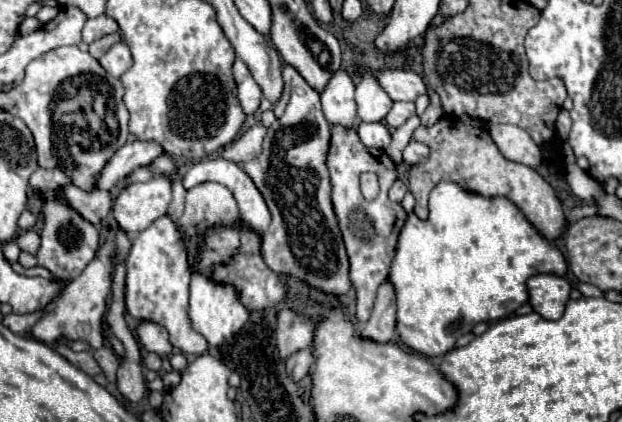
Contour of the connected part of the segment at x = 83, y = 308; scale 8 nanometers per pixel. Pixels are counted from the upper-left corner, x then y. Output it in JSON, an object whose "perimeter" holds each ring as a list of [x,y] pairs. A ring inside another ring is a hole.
{"perimeter":[[[109,229],[105,241],[101,243],[95,259],[85,267],[85,271],[67,285],[63,295],[59,299],[53,299],[45,307],[45,315],[41,321],[31,329],[31,335],[37,341],[43,341],[47,345],[53,345],[59,339],[65,341],[85,341],[91,349],[99,349],[105,339],[101,331],[103,317],[107,315],[107,299],[111,295],[111,283],[113,283],[113,263],[115,263],[115,235],[117,229]],[[95,317],[95,327],[93,327]]]}

